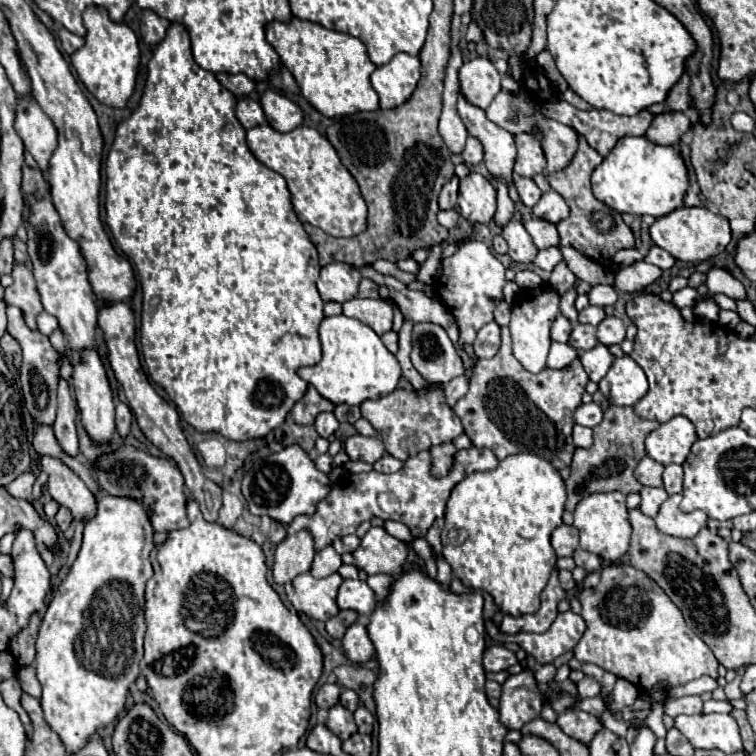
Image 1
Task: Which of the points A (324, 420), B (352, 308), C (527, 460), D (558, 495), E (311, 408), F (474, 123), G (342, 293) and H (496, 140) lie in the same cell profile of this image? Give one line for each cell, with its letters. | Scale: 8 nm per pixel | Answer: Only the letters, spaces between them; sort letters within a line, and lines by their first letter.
A
B
C D
E
F H
G

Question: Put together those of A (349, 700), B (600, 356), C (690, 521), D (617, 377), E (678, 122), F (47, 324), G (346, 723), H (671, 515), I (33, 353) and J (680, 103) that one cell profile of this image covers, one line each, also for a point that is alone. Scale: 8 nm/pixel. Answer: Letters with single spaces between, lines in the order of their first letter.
A
B
C H
D
E
F
G
I
J

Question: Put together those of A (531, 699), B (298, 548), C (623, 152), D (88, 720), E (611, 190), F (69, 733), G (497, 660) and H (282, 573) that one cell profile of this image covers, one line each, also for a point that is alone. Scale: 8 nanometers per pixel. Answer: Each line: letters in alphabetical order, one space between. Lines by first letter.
A
B H
C E
D F
G

